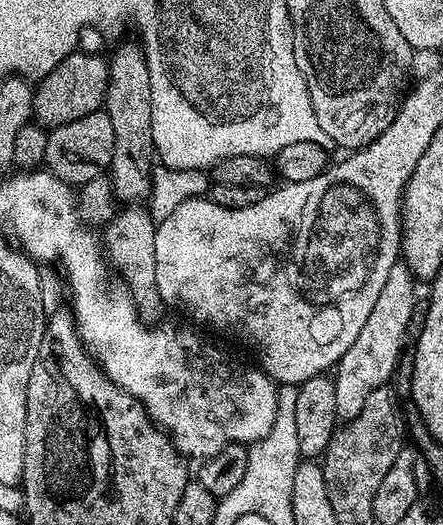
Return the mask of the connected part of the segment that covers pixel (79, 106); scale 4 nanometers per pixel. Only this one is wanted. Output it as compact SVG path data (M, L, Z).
M71 52L61 64L54 66L50 74L35 85L32 94L32 115L45 129L51 130L74 118L86 118L86 114L99 112L104 106L108 89L108 60L91 56L88 52Z

